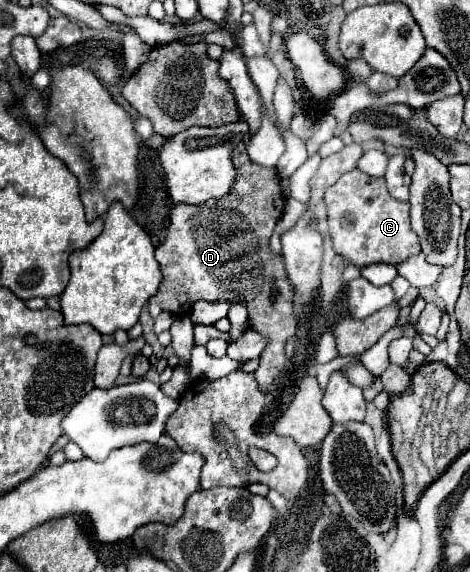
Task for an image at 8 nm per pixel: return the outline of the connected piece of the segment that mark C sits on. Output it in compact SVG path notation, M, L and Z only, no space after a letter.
M350 170L324 196L328 210L328 226L334 250L352 260L358 268L368 264L400 264L421 251L419 238L410 222L410 204L394 200L388 194L386 180Z

